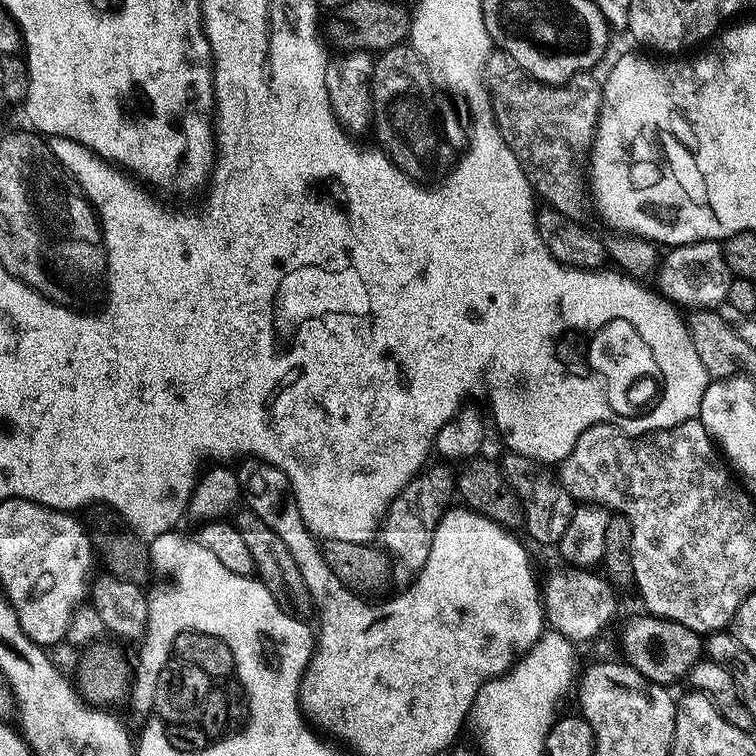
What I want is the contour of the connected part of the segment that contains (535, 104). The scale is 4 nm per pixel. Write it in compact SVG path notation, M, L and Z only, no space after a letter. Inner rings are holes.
M496 50L492 55L488 56L484 62L484 87L488 89L488 99L492 106L492 118L494 121L494 127L502 134L502 138L506 142L506 146L510 146L510 150L514 154L517 165L526 174L528 183L532 185L533 193L537 197L545 196L547 203L554 210L558 210L566 218L571 220L583 221L584 215L587 214L588 208L590 212L590 192L586 187L586 165L590 160L590 153L592 151L592 140L596 137L596 123L600 117L600 90L602 87L599 79L595 80L595 75L585 74L583 76L575 76L570 78L565 84L557 84L555 86L551 84L539 84L534 79L531 79L524 75L515 64L511 63L507 56L503 52Z

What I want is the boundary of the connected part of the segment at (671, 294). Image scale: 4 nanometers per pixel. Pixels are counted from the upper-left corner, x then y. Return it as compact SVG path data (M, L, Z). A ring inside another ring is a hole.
M699 240L693 244L678 244L667 249L658 264L659 291L675 305L685 304L685 309L715 309L728 298L730 282L734 279L724 257L724 245L718 240Z

